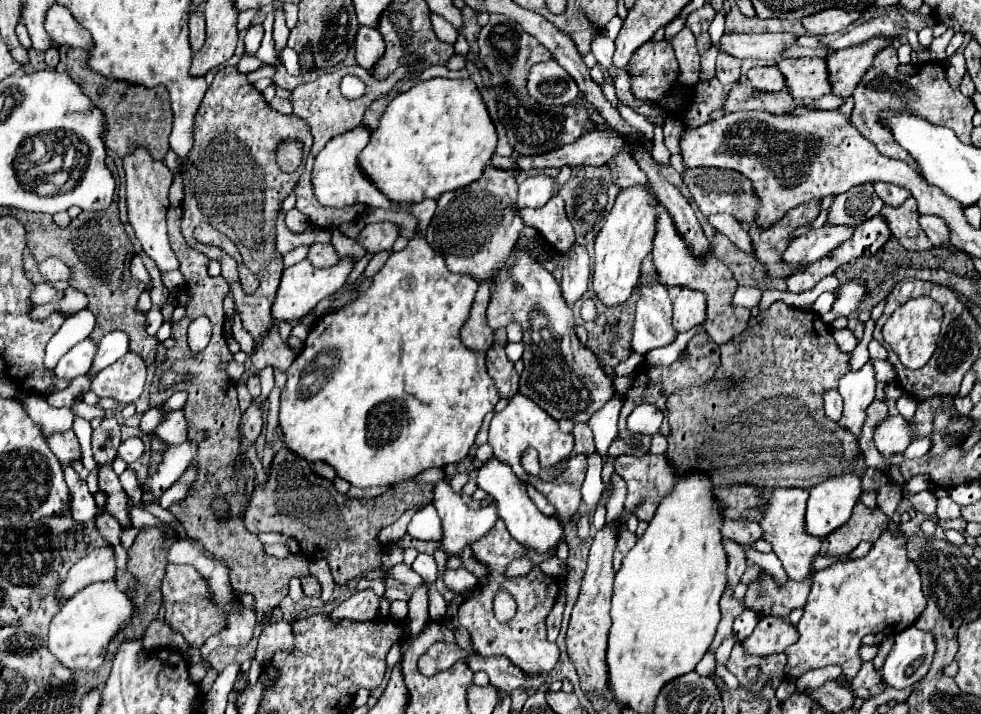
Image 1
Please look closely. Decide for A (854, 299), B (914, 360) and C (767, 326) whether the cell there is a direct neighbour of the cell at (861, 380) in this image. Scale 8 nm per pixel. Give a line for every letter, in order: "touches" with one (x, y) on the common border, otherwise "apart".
A: apart
B: apart
C: touches (846, 430)

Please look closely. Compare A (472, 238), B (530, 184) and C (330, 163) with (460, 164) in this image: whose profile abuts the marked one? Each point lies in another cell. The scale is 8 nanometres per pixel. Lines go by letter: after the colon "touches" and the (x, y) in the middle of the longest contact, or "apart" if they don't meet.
A: touches (467, 184)
B: apart
C: touches (368, 176)

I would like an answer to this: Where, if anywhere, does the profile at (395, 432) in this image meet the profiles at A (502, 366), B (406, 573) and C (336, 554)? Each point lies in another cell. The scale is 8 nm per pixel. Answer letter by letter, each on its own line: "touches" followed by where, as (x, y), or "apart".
A: touches (491, 376)
B: apart
C: touches (296, 453)

